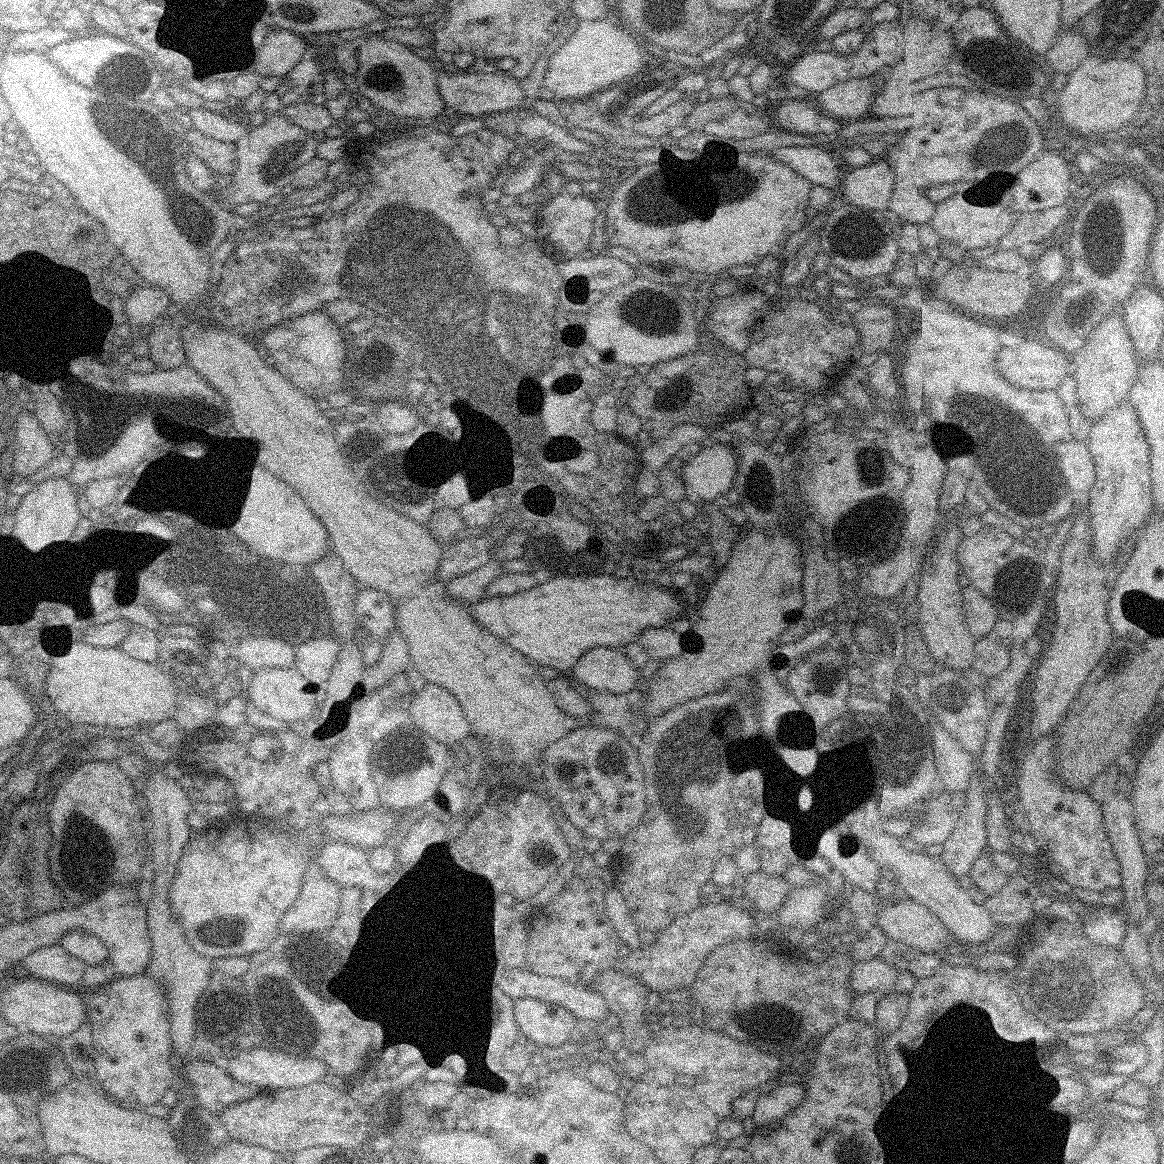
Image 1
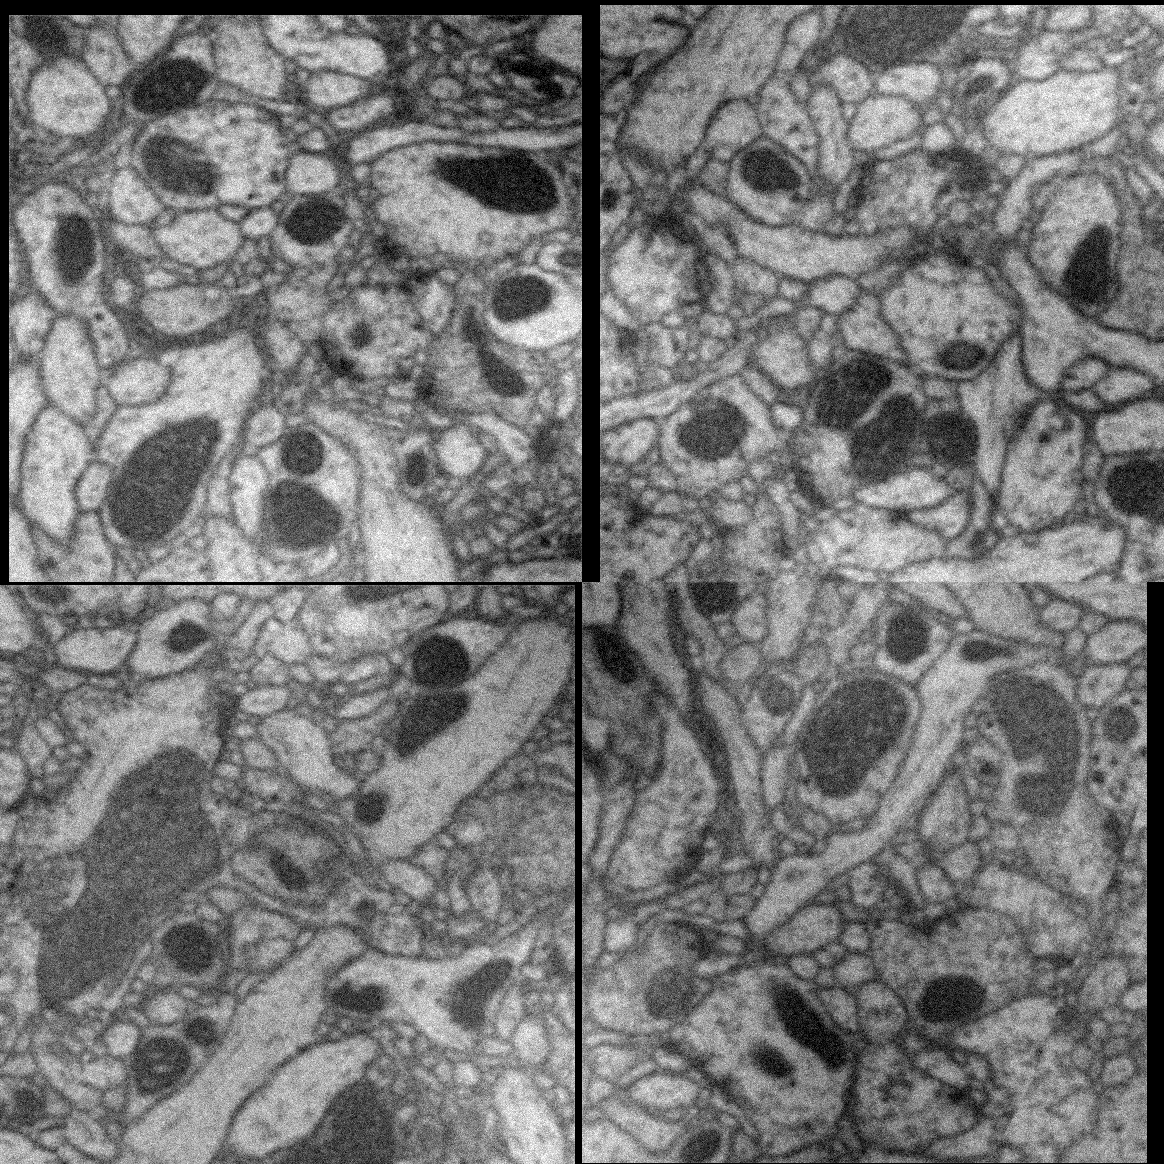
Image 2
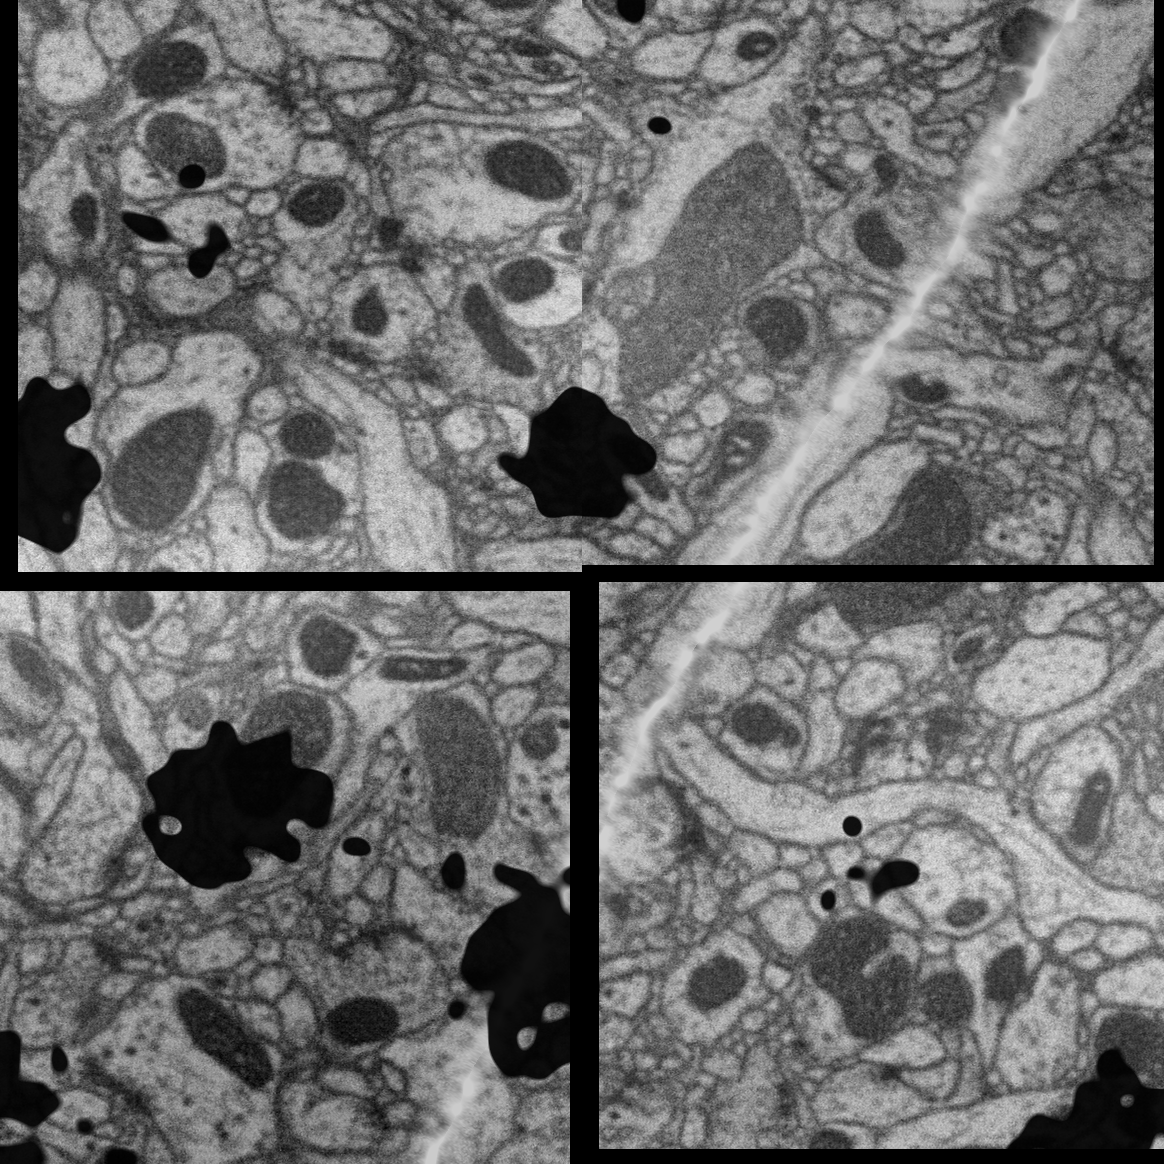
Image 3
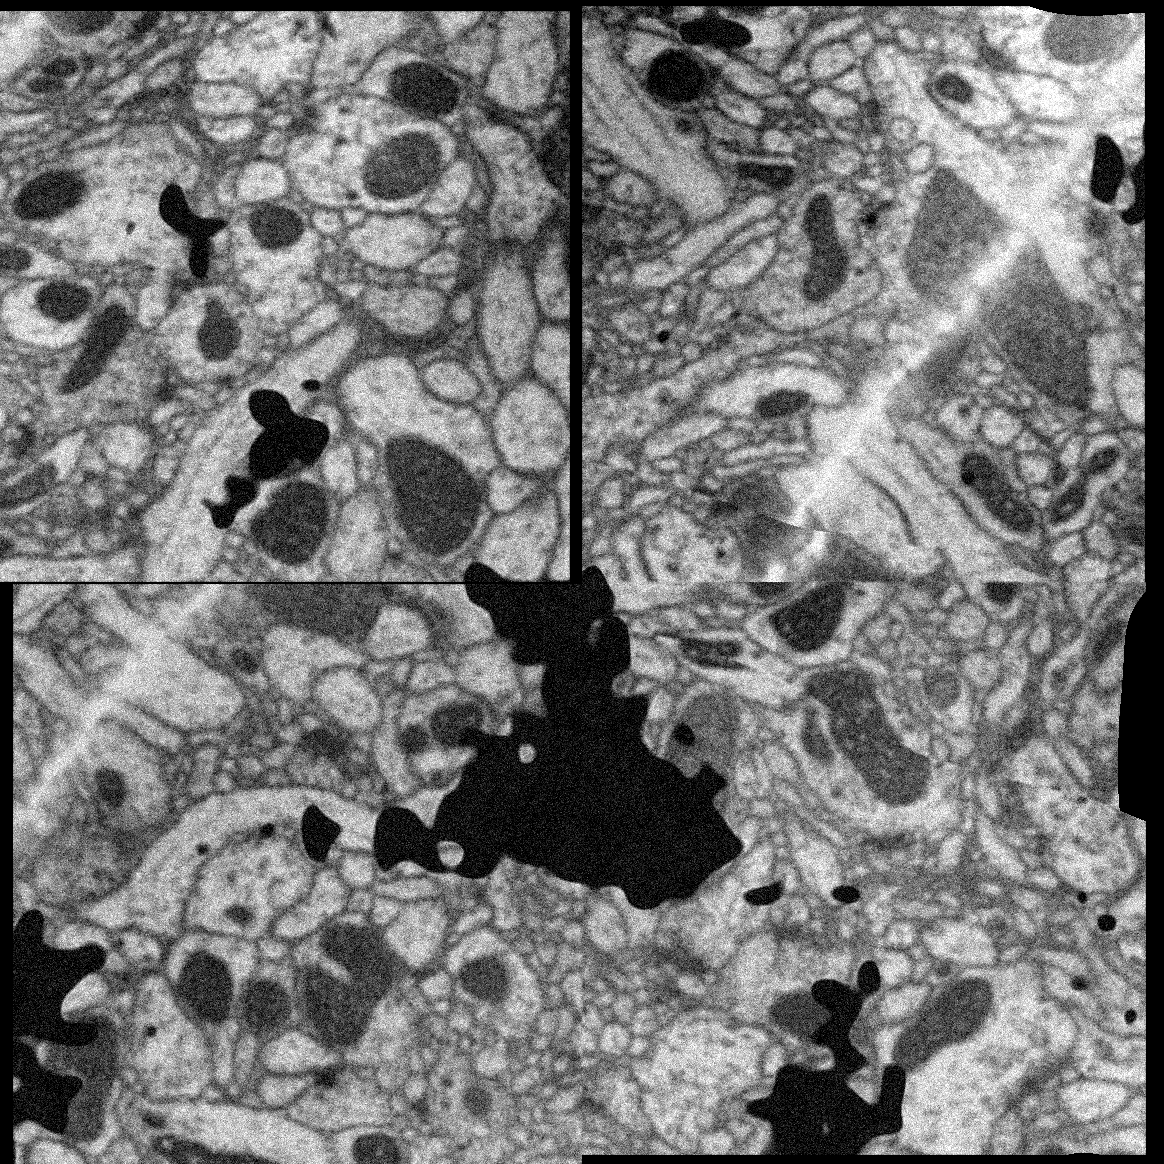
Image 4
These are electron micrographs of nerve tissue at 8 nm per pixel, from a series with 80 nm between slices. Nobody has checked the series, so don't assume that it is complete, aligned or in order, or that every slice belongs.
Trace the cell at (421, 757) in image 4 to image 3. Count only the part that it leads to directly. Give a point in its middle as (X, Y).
(764, 733)

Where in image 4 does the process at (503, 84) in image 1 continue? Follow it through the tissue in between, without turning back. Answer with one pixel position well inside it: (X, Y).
(1039, 98)

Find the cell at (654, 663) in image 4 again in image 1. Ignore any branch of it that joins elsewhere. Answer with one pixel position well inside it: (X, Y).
(607, 670)

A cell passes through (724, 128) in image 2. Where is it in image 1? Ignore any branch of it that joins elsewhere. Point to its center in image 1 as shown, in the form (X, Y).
(436, 711)

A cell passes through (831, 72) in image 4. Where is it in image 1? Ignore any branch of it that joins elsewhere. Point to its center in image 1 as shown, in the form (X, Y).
(282, 51)

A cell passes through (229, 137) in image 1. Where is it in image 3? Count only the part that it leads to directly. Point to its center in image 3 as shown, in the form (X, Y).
(965, 71)

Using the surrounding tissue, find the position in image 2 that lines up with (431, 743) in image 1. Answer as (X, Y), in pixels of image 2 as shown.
(744, 163)

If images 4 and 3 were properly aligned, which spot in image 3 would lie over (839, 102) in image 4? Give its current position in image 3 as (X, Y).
(862, 66)

